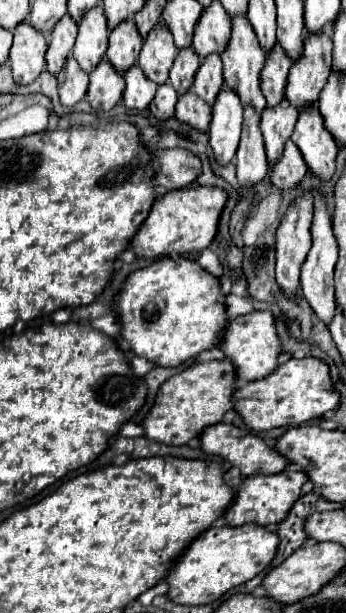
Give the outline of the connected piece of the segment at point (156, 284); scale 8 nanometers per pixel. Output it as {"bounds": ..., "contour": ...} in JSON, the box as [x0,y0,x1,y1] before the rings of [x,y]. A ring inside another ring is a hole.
{"bounds":[114,256,230,366],"contour":[[[186,256],[162,258],[148,268],[136,270],[124,282],[124,288],[116,296],[114,306],[118,308],[118,316],[122,322],[122,340],[130,346],[130,352],[142,358],[148,358],[156,366],[180,366],[200,352],[218,348],[222,342],[222,328],[230,322],[226,312],[226,294],[222,294],[220,278],[206,272],[196,260]]]}

